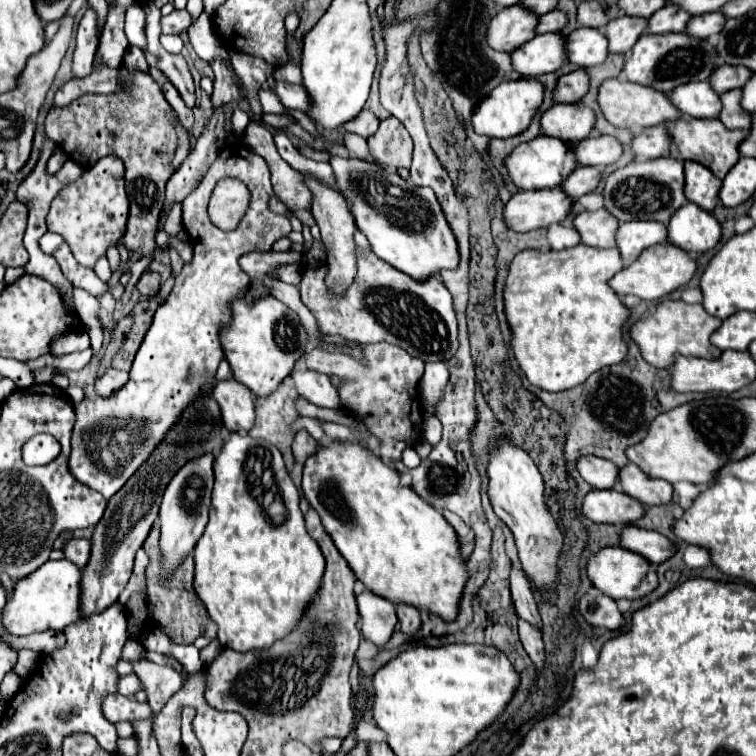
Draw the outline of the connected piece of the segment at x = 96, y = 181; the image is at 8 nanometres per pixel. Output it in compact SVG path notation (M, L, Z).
M115 155L103 157L93 167L85 169L77 181L63 187L63 191L59 191L51 203L47 227L49 231L63 235L67 245L73 247L73 255L81 265L93 267L95 261L105 255L107 247L117 243L125 233L129 199L125 193L123 171L123 161L119 161Z

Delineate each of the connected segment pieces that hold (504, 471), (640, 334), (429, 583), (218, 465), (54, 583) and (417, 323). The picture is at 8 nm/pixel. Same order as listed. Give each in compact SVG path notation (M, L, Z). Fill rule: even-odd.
M497 439L495 447L487 451L487 479L489 479L489 501L493 505L493 511L499 515L499 519L511 529L515 535L517 551L519 551L519 563L527 577L537 585L543 587L543 595L549 591L549 583L557 577L557 557L561 553L563 535L555 523L555 519L549 515L547 505L543 503L543 479L537 471L537 465L533 459L519 447L515 447L511 441L505 443L505 439Z
M665 299L657 305L655 313L635 321L629 329L631 339L637 343L643 359L651 363L653 367L663 367L667 369L673 363L673 355L681 353L685 357L711 357L715 359L721 355L717 347L711 345L709 337L711 333L719 327L719 319L709 315L701 305L689 305L685 301L675 301L675 299Z
M335 441L319 447L303 467L303 491L311 507L319 513L325 531L335 541L339 553L347 559L357 579L373 593L397 601L411 603L417 609L427 609L443 617L455 619L457 603L467 581L467 569L459 555L459 543L453 527L425 503L411 487L403 487L399 473L375 457L369 449L353 441Z
M229 433L227 439L223 441L219 455L215 457L213 471L215 471L215 489L213 489L213 497L211 497L211 515L209 515L209 523L207 523L205 533L201 535L199 543L195 545L195 581L193 581L193 587L195 587L195 593L199 595L199 599L203 601L203 605L207 607L211 619L217 623L217 627L219 627L217 639L221 641L223 647L231 647L235 651L251 651L251 649L271 647L277 639L291 633L291 629L295 629L295 625L299 623L305 607L309 605L309 601L313 599L313 595L321 583L321 577L325 571L325 559L323 559L323 553L319 551L317 541L307 535L305 519L303 519L303 513L299 509L299 493L297 493L297 489L295 489L295 485L285 469L285 461L283 461L281 451L273 443L267 443L265 439L253 439L253 437L241 435L241 433ZM275 503L283 505L283 511L279 511L277 515L271 513L271 507Z
M67 559L43 563L39 569L33 571L33 575L19 579L19 583L15 585L13 595L9 597L1 613L3 627L11 635L25 637L47 629L61 631L67 625L75 623L79 619L79 579L79 569Z
M357 249L357 275L355 275L357 281L353 283L353 293L345 291L343 295L337 297L327 287L325 275L327 275L327 265L319 265L319 267L307 265L303 269L303 277L299 283L301 299L305 301L305 305L317 319L317 327L323 335L339 335L343 339L351 339L359 343L385 341L385 343L403 347L405 351L409 351L411 355L423 361L447 361L451 359L451 355L455 355L457 345L459 345L457 321L455 321L453 305L451 305L451 295L447 287L441 283L439 275L431 275L431 279L423 279L423 283L415 283L415 279L407 279L403 271L395 271L395 267L391 267L389 263L383 263L383 259L379 259L373 251L361 251L361 249Z

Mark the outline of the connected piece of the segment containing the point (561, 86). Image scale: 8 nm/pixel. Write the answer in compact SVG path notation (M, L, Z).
M577 69L573 73L567 73L559 77L555 89L553 89L553 101L555 103L579 103L581 97L587 93L589 81L585 69Z

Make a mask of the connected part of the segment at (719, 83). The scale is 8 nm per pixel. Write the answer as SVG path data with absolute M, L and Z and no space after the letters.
M719 65L715 67L715 71L711 73L711 87L721 95L729 89L735 87L743 87L745 81L751 77L753 73L747 67L735 67L735 65Z

